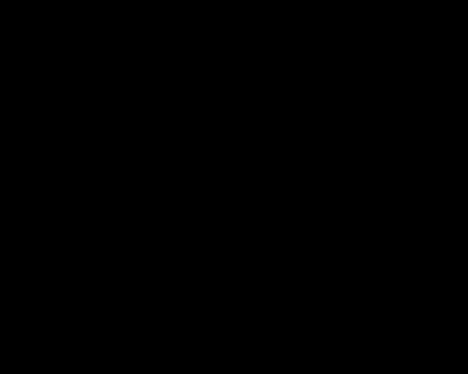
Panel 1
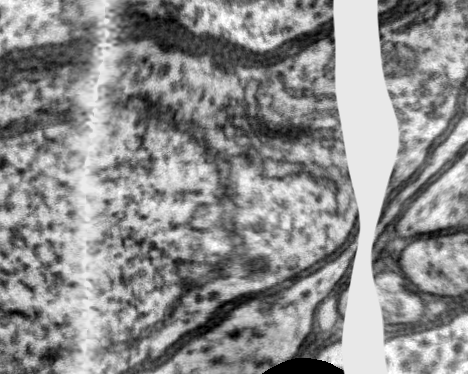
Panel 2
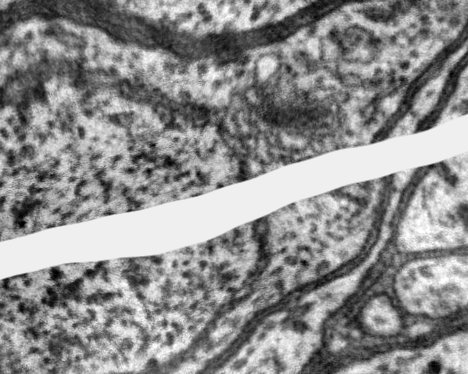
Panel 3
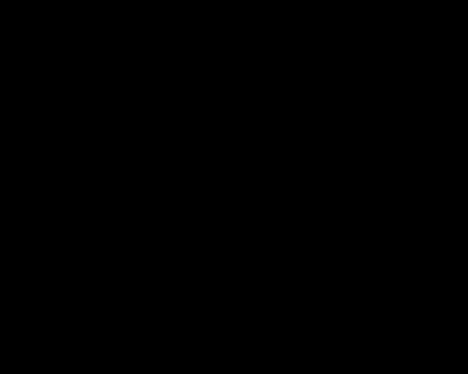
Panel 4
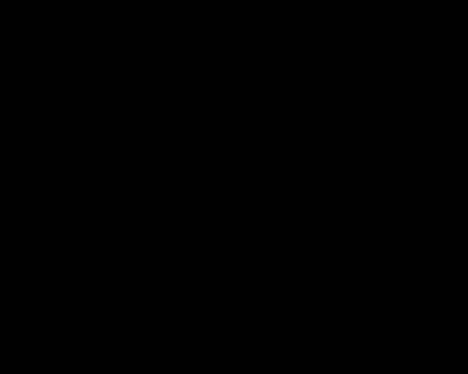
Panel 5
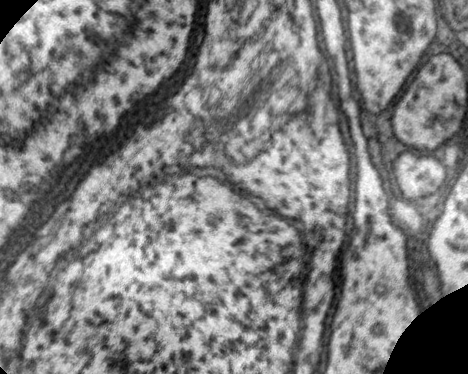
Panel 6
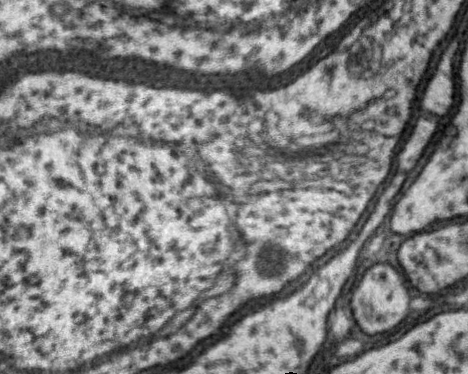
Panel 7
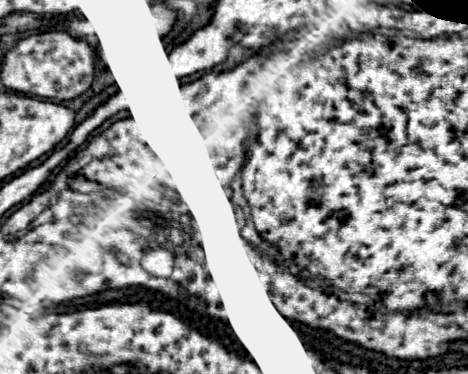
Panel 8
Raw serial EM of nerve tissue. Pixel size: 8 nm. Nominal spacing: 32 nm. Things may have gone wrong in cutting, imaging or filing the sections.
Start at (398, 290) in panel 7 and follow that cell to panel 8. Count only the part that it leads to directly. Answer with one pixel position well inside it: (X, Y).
(159, 18)

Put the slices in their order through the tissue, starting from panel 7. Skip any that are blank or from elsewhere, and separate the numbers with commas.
7, 2, 6, 3, 8

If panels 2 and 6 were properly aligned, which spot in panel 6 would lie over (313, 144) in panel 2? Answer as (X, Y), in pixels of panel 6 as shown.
(272, 98)

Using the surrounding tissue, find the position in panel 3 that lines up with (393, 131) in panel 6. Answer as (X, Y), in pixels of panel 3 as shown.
(397, 271)

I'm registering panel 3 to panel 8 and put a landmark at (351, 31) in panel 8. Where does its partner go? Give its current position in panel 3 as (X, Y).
(192, 357)

